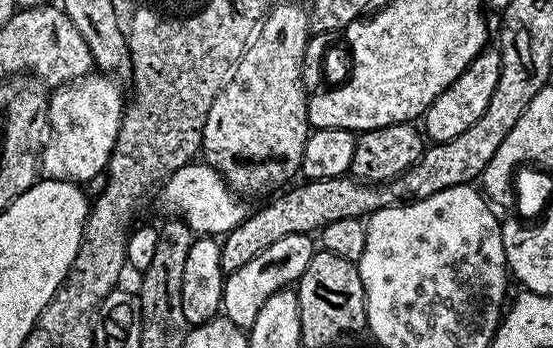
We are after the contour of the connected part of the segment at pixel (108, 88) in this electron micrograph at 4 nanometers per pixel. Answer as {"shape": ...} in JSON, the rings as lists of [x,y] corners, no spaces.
{"shape":[[[91,72],[76,82],[57,87],[49,95],[46,104],[48,129],[40,151],[42,178],[65,178],[68,182],[87,184],[109,166],[124,113],[122,90],[117,84],[105,73]]]}

